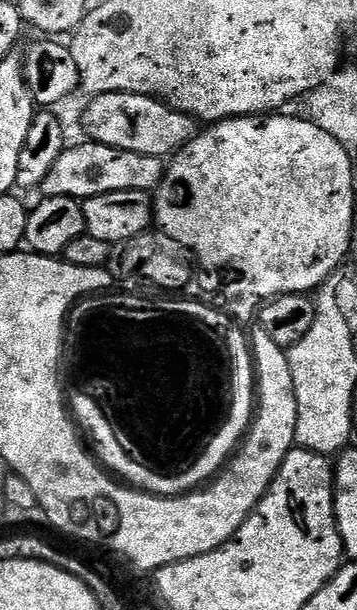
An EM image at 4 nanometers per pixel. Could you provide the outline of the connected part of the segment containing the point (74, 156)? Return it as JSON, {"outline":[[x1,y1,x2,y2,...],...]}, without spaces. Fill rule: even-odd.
{"outline":[[94,142,86,143,79,144,76,148,68,146,63,149,61,158,57,158,57,162,53,162,53,170,49,170,49,174,45,174,45,182,41,186,44,197,71,196,75,200,82,202,101,194,124,192,125,190,150,193,158,188,163,180,165,164,160,157,150,156,149,154,133,154,133,150,117,150,113,146,105,146]]}

